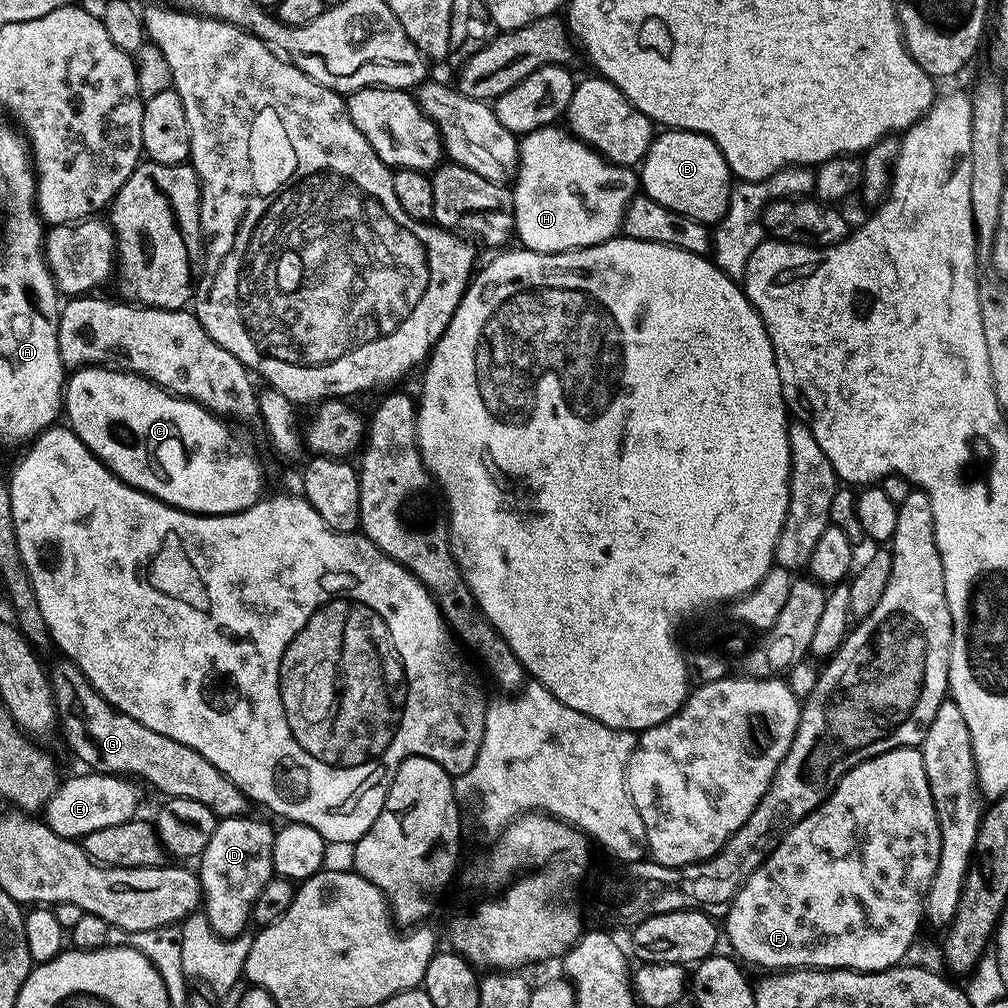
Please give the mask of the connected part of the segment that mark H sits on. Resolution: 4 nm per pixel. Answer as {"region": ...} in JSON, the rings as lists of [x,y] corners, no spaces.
{"region":[[[549,126],[519,137],[520,165],[516,168],[511,185],[516,219],[515,239],[521,240],[529,252],[554,254],[573,252],[576,248],[589,248],[607,240],[615,240],[624,227],[624,215],[630,202],[638,194],[638,176],[631,167],[612,164],[590,145],[577,140],[567,127]]]}

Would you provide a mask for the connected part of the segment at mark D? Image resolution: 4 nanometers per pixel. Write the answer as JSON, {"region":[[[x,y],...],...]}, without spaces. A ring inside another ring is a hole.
{"region":[[[252,814],[217,823],[210,842],[206,842],[206,850],[198,858],[202,911],[217,935],[236,937],[248,928],[254,902],[258,894],[262,894],[262,886],[274,876],[272,851],[275,837],[274,828],[264,820],[255,820]]]}

